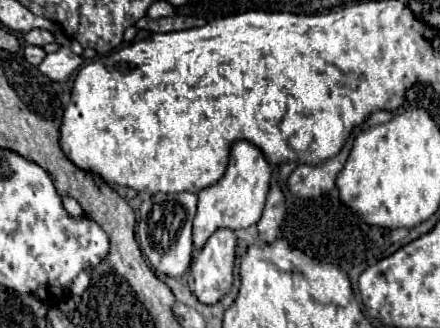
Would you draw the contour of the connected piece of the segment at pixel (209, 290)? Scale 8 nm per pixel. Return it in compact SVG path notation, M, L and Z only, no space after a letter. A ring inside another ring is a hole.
M218 229L204 245L200 253L196 253L192 267L188 271L190 291L196 295L200 303L216 303L224 297L234 283L234 261L236 261L236 233L232 229Z

